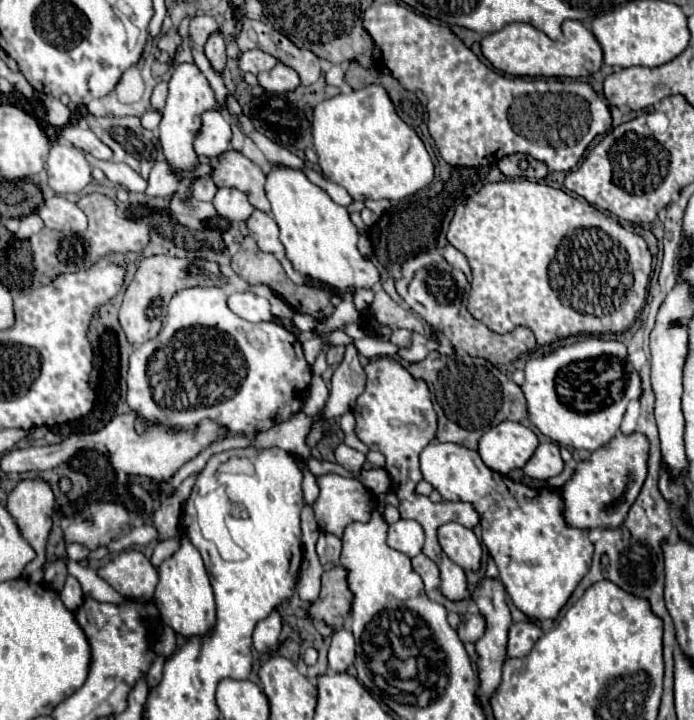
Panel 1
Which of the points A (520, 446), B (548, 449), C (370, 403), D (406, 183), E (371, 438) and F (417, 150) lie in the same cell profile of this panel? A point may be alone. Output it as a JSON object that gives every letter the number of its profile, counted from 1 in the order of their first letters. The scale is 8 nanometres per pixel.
{"A":1,"B":2,"C":3,"D":4,"E":3,"F":4}

